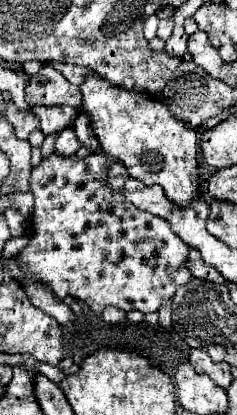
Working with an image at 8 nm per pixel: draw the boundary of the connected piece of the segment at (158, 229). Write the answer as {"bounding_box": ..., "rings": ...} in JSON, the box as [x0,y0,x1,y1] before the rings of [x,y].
{"bounding_box":[18,152,192,314],"rings":[[[94,152],[88,158],[52,154],[44,158],[40,166],[32,168],[30,176],[30,190],[36,198],[32,212],[34,234],[28,246],[18,252],[18,260],[28,266],[36,280],[48,284],[56,296],[78,298],[96,314],[108,304],[114,304],[124,312],[156,312],[164,300],[174,296],[178,286],[192,278],[186,268],[188,246],[170,230],[166,220],[142,212],[124,200],[124,180],[128,180],[124,164],[100,152]]]}

